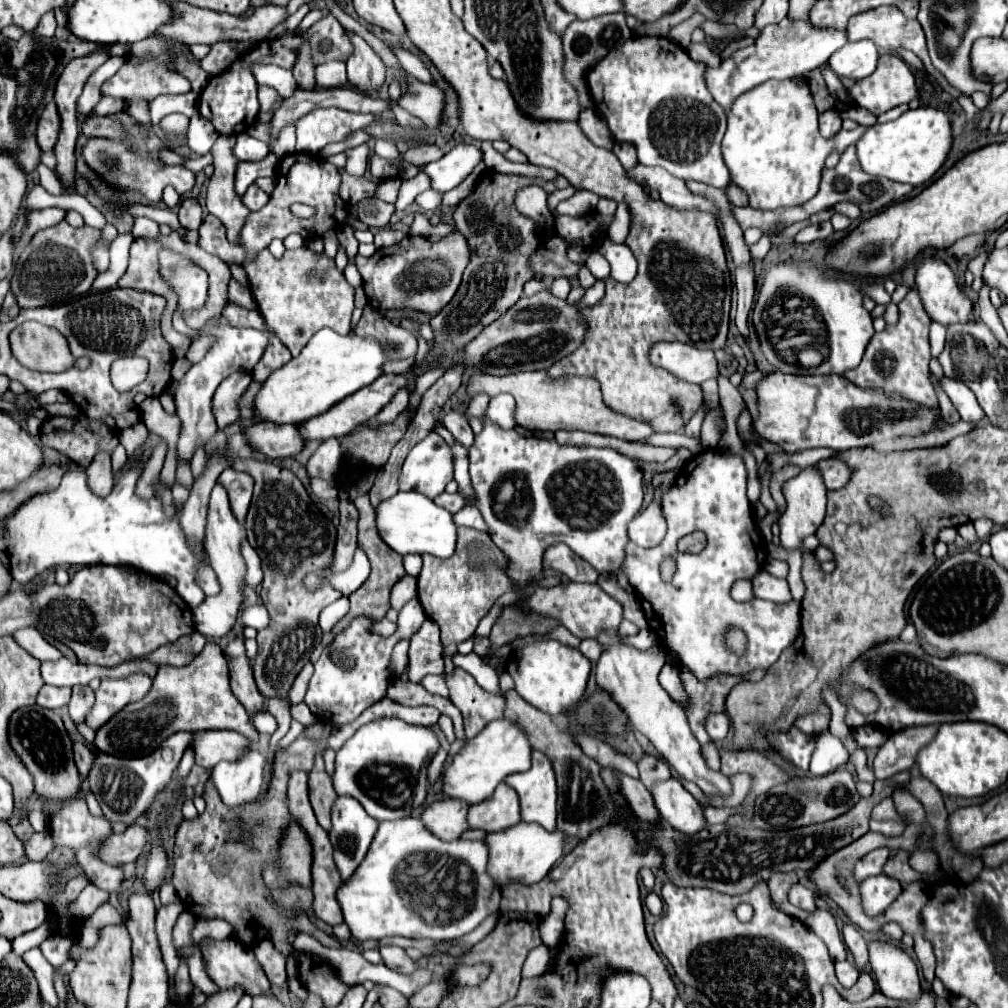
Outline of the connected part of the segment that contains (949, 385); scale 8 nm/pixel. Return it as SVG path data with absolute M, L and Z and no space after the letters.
M944 377L942 385L944 385L946 395L952 399L954 407L958 409L962 421L972 423L972 425L980 425L986 419L986 415L982 413L982 407L978 405L974 393L962 381L954 381L954 379Z

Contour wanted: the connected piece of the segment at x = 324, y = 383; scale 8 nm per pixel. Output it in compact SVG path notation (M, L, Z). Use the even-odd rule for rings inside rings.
M320 329L298 357L270 373L270 377L262 383L254 397L254 413L262 421L298 425L370 385L376 377L380 377L380 365L384 361L384 349L376 339L358 335L342 337L332 329Z

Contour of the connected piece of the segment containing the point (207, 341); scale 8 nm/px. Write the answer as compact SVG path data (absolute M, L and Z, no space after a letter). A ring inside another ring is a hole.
M198 337L198 339L194 339L192 345L190 345L190 349L188 349L188 353L186 353L186 357L192 363L198 363L208 353L208 349L210 349L212 343L214 343L214 337Z

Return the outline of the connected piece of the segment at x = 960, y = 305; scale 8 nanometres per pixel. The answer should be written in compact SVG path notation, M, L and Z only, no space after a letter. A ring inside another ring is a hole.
M936 257L926 259L916 271L916 289L918 289L922 305L924 305L924 309L932 321L936 321L944 327L954 325L954 323L962 323L962 321L978 321L978 317L974 315L972 301L958 289L956 277L944 261L940 261Z

